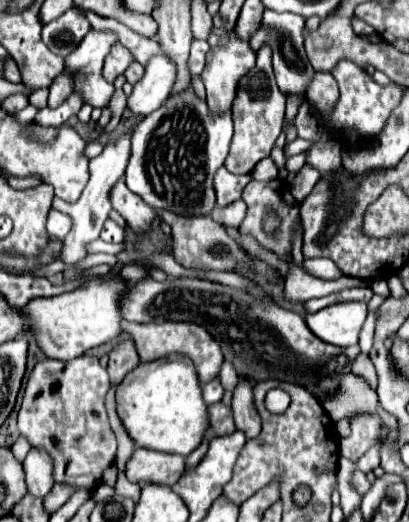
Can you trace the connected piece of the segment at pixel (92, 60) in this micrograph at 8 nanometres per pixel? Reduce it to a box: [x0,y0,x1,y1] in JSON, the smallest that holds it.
[66,31,118,107]

